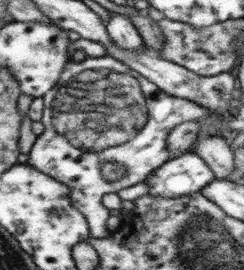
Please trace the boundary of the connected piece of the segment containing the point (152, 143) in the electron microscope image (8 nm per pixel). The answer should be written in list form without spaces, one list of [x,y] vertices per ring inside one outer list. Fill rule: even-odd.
[[[108,53],[104,57],[86,58],[79,63],[70,60],[56,86],[47,91],[43,99],[44,115],[41,122],[44,124],[44,131],[37,136],[28,154],[27,163],[69,188],[73,206],[87,219],[91,236],[98,239],[113,234],[106,226],[110,214],[102,205],[102,196],[136,186],[165,161],[174,158],[173,153],[165,148],[166,138],[174,127],[190,120],[204,121],[212,116],[199,104],[160,91],[158,86],[148,82],[148,79],[136,71],[129,70],[128,66],[117,62]]]

